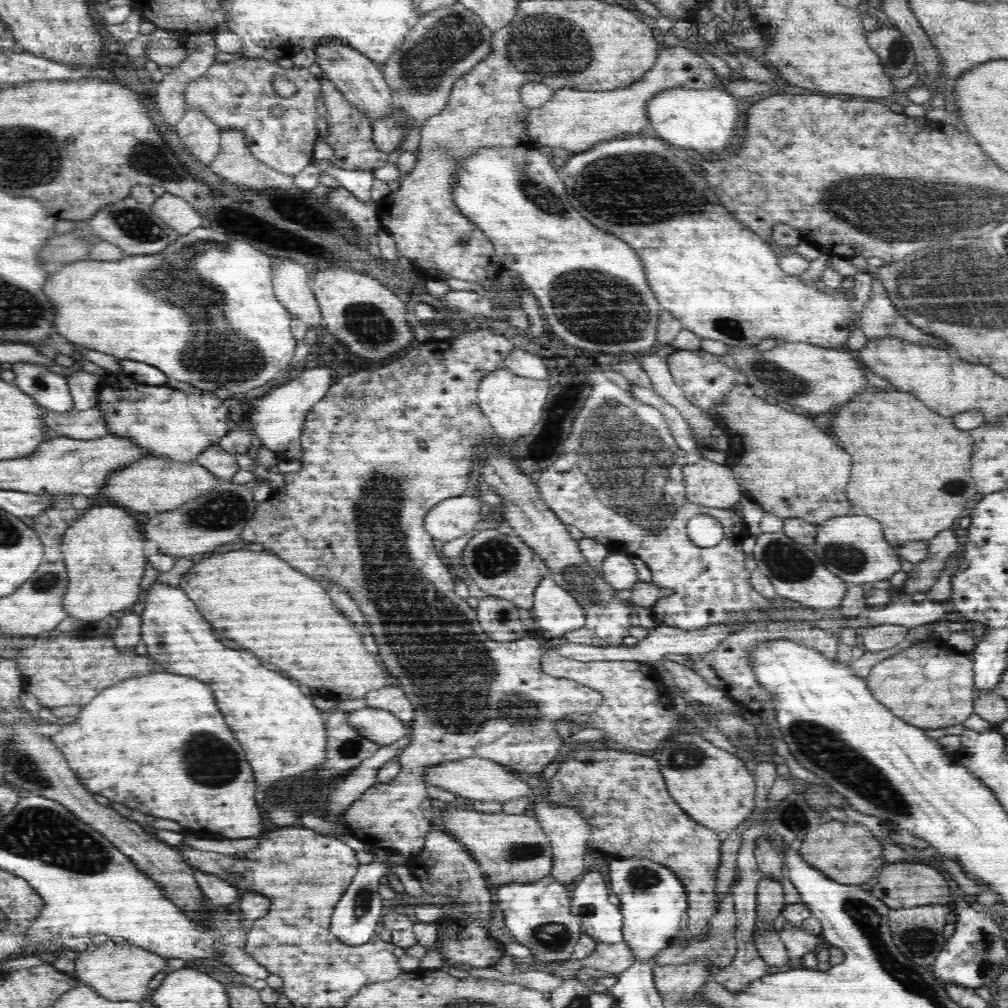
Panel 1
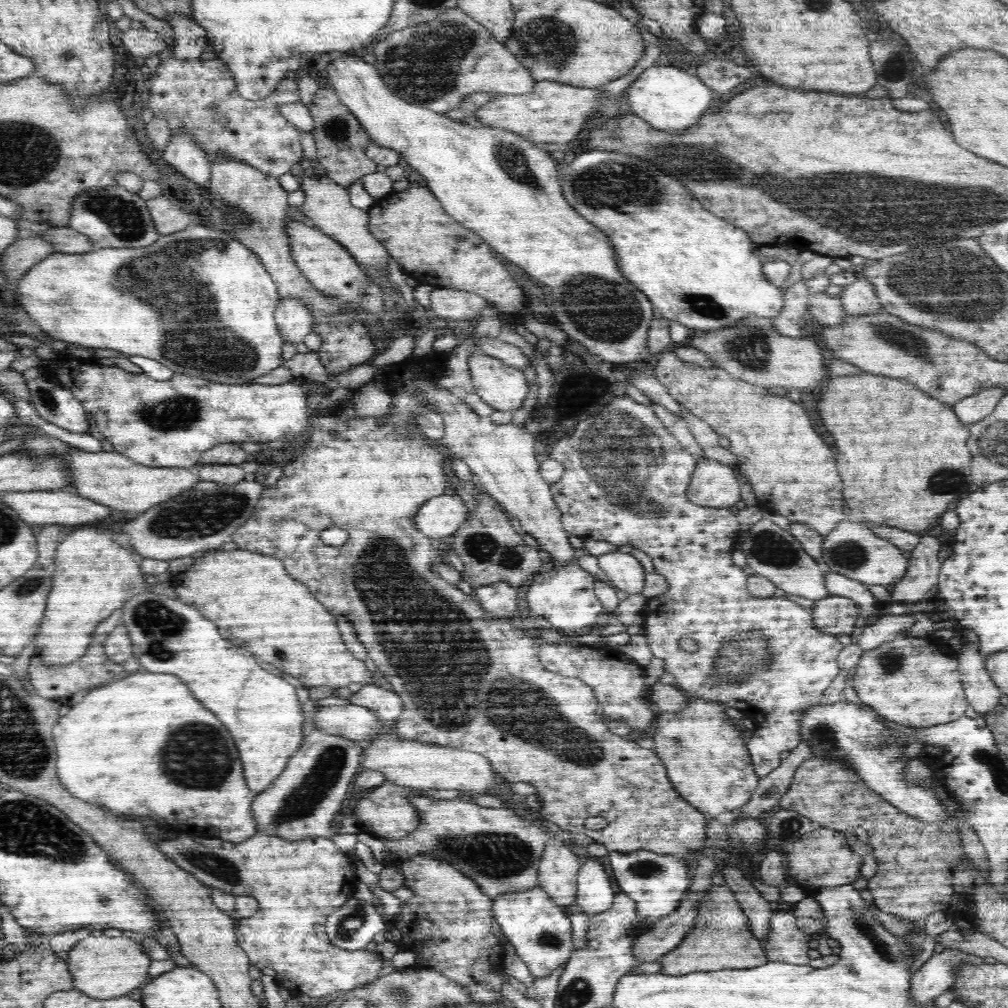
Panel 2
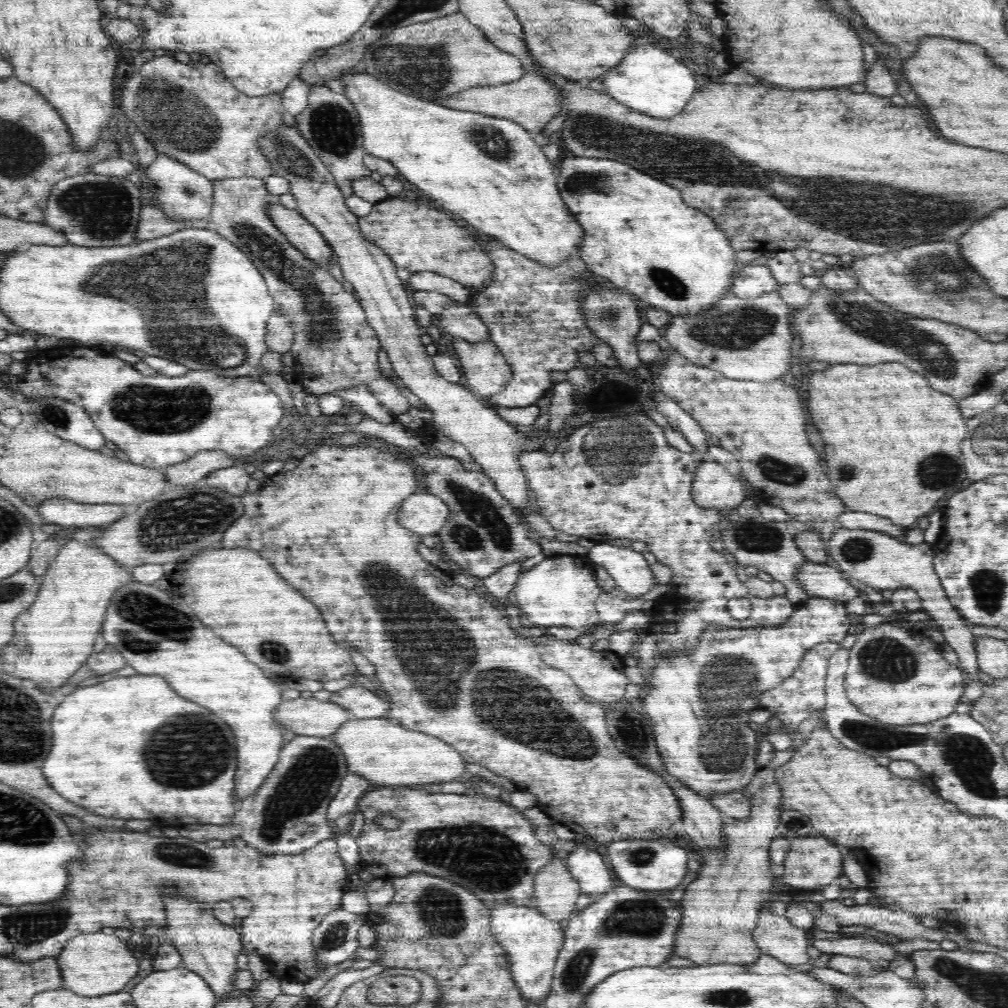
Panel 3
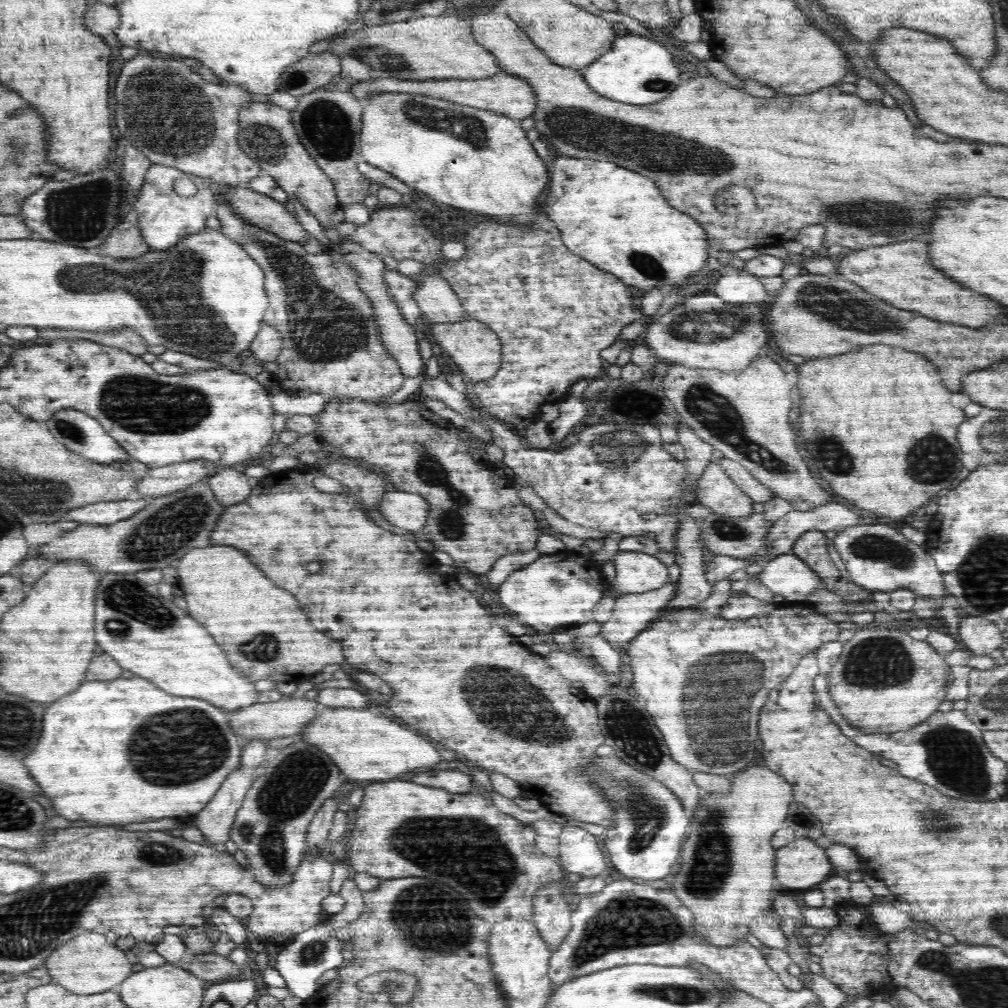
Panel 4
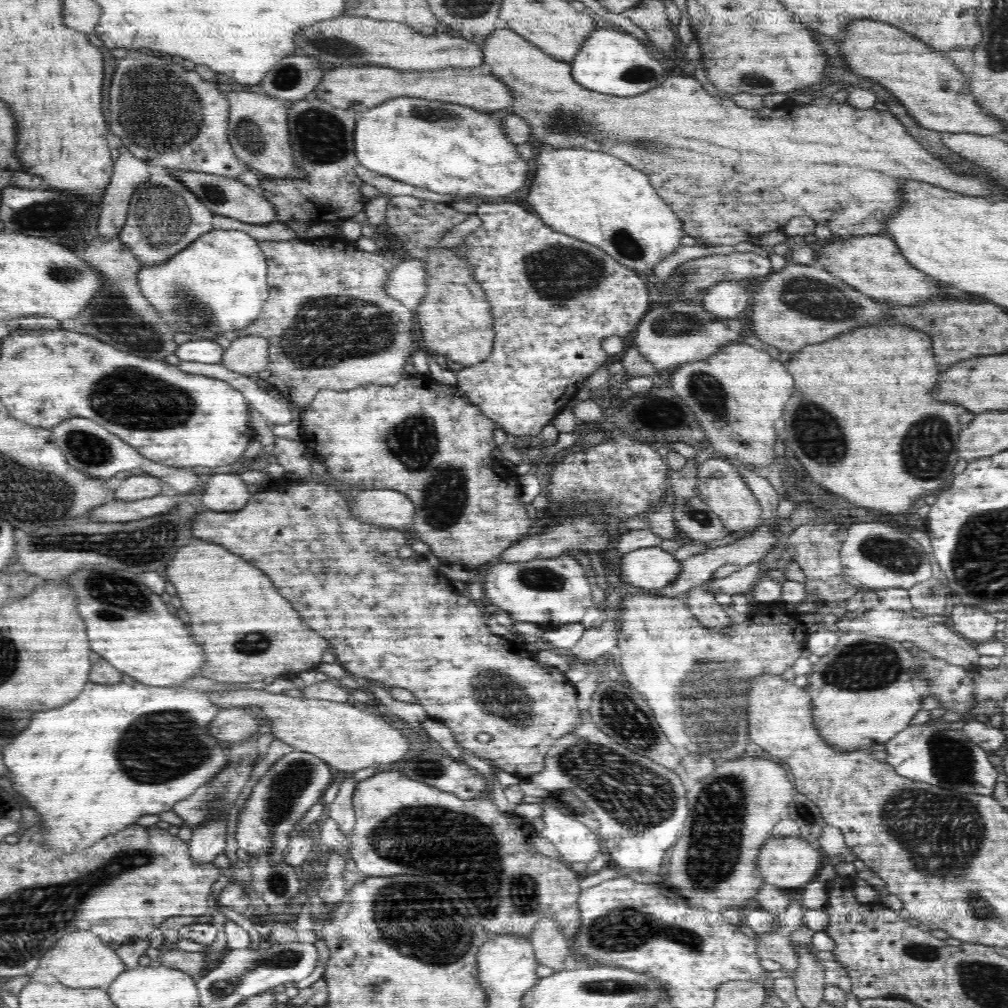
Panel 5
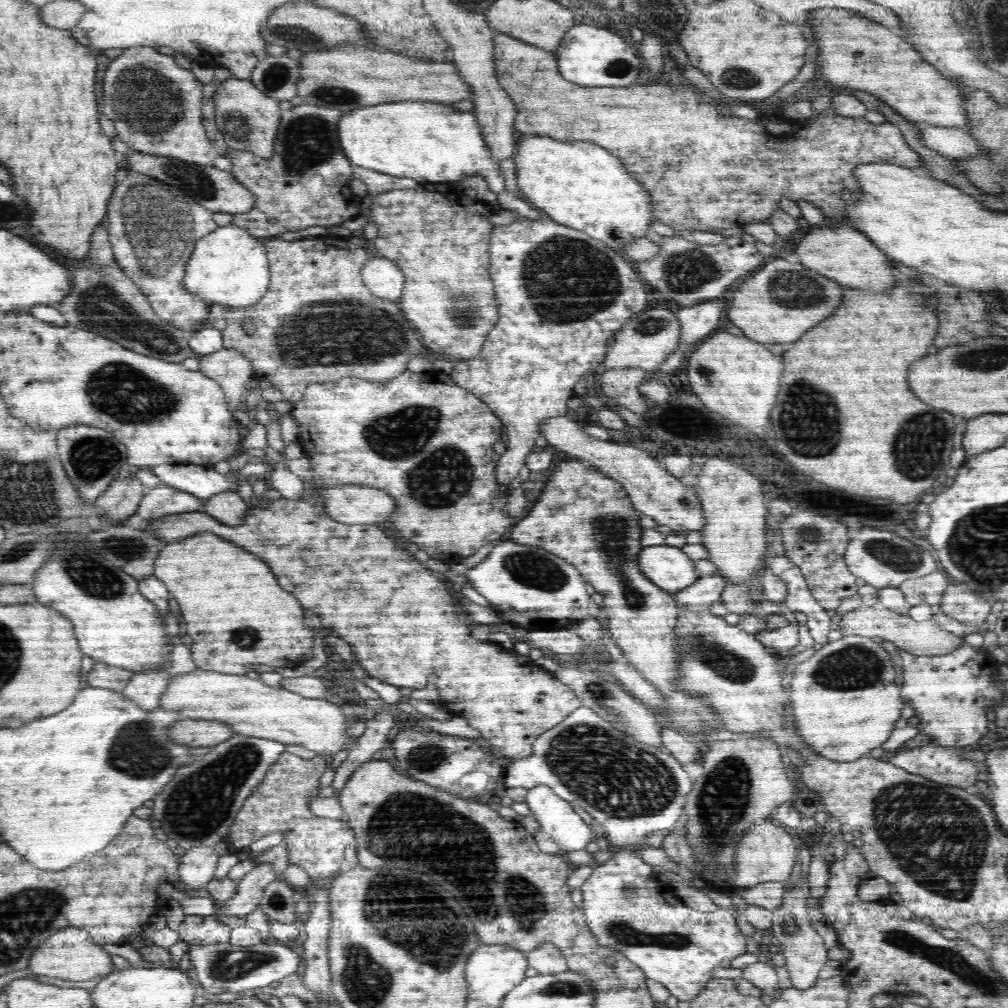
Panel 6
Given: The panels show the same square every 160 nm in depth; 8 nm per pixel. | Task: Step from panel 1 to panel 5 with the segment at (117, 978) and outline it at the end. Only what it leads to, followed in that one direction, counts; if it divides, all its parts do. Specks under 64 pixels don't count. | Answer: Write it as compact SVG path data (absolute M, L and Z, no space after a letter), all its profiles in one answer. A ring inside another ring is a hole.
M76 931L66 934L39 959L39 972L36 979L40 982L56 982L72 989L105 988L114 979L127 970L116 951L99 940L90 931Z

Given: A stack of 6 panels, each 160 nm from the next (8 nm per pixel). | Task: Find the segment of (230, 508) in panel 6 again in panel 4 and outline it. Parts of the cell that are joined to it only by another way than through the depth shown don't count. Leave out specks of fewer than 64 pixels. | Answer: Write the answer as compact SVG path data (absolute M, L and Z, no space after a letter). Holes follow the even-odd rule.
M232 467L223 468L206 478L214 497L225 507L245 501L251 493L248 476Z

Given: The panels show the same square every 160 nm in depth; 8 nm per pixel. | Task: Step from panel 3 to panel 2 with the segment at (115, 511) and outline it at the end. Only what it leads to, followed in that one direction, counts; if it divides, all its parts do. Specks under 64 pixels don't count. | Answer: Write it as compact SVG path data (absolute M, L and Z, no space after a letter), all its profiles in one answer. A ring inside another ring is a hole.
M40 490L30 492L6 492L2 494L2 502L8 504L18 512L18 516L30 525L34 524L68 524L68 526L78 526L78 524L90 524L90 522L100 522L110 514L110 508L106 505L84 498L72 490Z

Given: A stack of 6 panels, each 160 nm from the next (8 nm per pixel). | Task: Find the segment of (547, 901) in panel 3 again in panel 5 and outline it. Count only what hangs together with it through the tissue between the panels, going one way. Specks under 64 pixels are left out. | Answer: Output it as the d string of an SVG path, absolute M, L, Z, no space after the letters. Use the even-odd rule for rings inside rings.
M538 920L536 928L528 937L539 965L550 967L556 972L564 970L564 962L571 954L571 948L554 920Z

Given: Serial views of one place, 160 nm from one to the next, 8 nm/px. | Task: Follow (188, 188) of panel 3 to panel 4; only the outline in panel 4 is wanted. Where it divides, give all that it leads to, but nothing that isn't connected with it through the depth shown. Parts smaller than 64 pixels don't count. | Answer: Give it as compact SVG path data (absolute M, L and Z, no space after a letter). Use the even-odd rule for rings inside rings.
M152 163L146 171L144 186L134 202L134 210L138 213L138 229L150 249L166 250L189 234L206 230L206 218L215 213L217 198L216 184L210 179L178 170L171 166ZM180 178L189 178L198 187L194 197L182 198L174 190L174 182Z

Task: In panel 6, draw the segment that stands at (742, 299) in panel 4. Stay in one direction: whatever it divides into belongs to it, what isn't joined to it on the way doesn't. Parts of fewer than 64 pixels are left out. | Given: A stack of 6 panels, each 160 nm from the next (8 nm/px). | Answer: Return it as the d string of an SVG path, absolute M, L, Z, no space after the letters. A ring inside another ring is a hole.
M724 297L698 303L696 306L679 307L682 308L678 315L681 326L681 337L678 348L666 358L662 366L658 366L658 371L652 374L666 374L674 372L682 359L689 354L700 340L710 337L710 332L716 330L719 318L722 318L722 308L726 306Z

